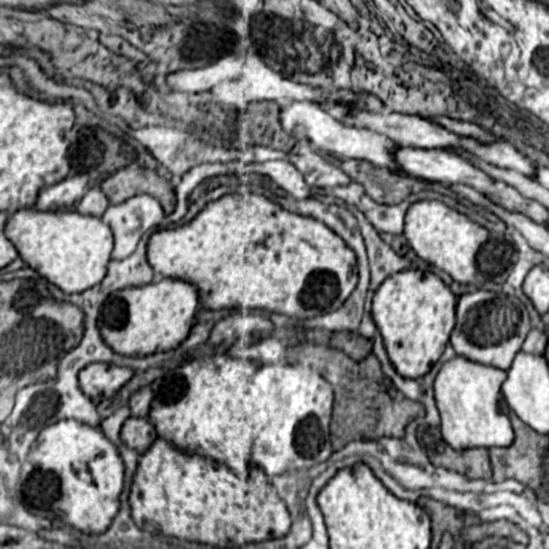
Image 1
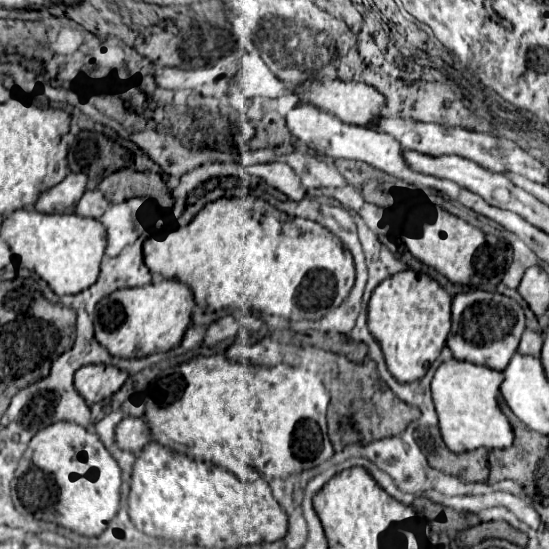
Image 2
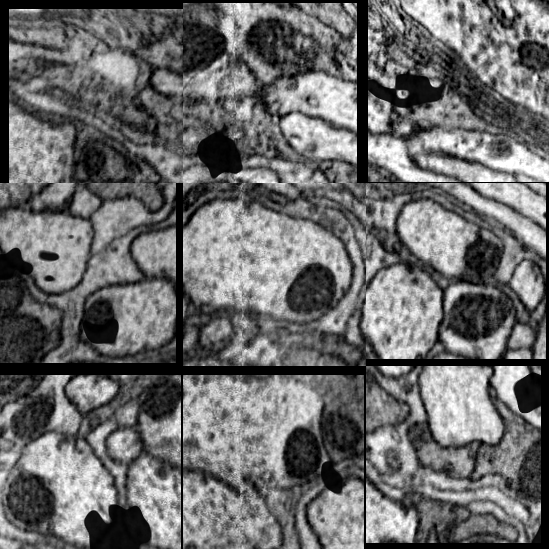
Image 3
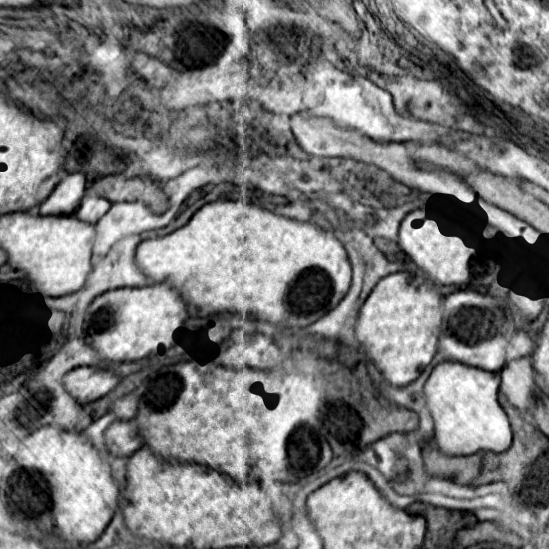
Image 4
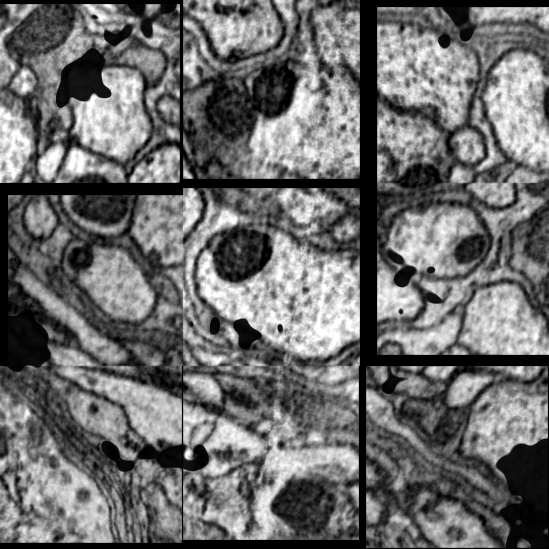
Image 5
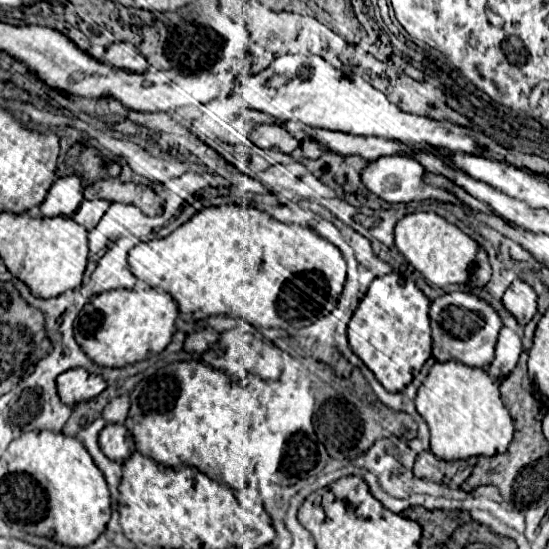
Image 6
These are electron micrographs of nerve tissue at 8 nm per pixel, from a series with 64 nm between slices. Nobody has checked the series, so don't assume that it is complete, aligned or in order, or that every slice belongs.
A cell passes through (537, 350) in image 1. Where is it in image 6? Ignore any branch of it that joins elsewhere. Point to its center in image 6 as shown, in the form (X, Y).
(509, 348)

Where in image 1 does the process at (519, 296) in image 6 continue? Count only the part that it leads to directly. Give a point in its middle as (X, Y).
(539, 285)

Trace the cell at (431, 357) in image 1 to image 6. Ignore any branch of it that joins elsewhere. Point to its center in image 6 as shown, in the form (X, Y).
(391, 332)

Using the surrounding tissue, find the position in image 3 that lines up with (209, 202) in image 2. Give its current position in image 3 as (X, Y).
(208, 201)

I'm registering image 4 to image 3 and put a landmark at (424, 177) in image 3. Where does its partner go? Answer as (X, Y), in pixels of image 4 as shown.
(423, 179)

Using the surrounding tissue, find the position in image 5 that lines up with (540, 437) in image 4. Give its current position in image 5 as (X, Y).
(39, 70)

